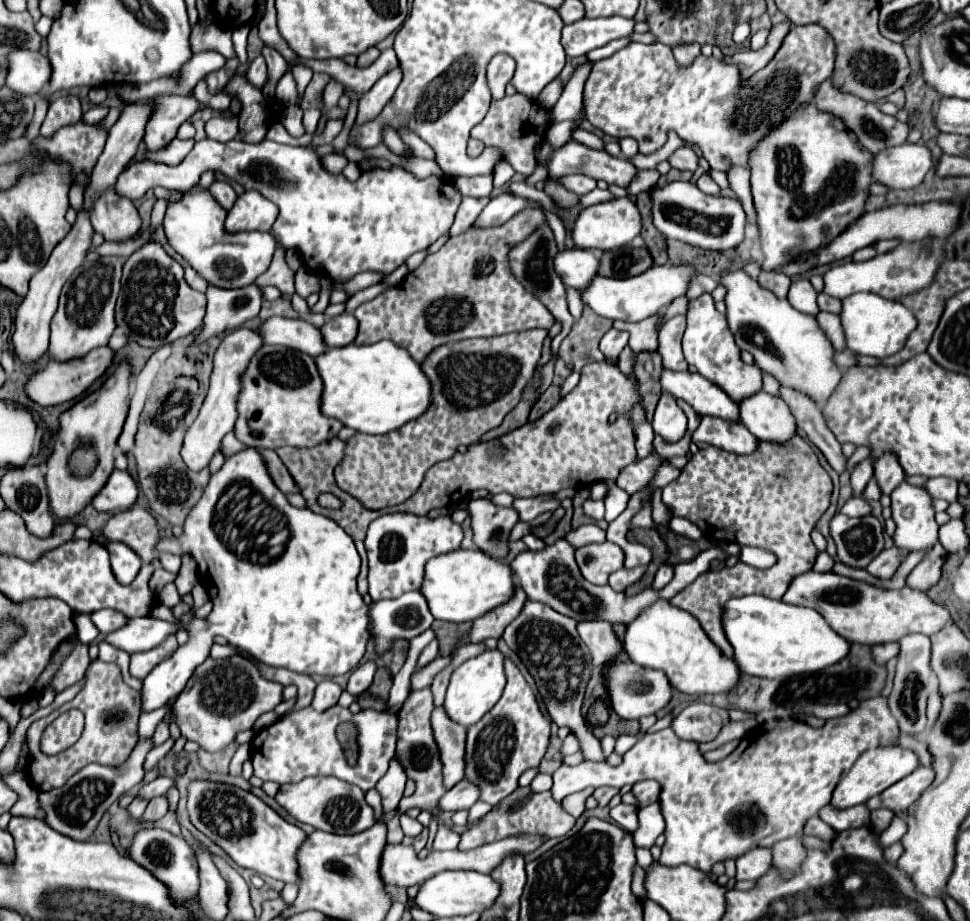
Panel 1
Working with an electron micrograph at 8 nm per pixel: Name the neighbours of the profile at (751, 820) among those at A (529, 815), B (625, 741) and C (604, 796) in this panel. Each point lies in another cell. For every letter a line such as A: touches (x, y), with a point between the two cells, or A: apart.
A: touches (554, 796)
B: touches (632, 746)
C: touches (608, 785)

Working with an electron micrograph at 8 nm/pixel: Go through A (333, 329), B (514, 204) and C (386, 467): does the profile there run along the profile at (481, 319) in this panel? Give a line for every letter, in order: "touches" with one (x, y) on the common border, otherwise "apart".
A: touches (358, 326)
B: touches (506, 222)
C: touches (483, 337)

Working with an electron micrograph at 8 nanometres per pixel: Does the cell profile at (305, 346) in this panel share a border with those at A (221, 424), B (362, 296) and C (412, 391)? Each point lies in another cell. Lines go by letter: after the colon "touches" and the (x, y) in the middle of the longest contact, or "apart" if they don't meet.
A: touches (261, 335)
B: apart
C: touches (323, 353)

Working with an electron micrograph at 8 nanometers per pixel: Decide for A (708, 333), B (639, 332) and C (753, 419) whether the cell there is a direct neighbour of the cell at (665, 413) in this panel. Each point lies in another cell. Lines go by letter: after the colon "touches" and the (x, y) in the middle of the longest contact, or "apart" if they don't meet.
A: apart
B: apart
C: apart

